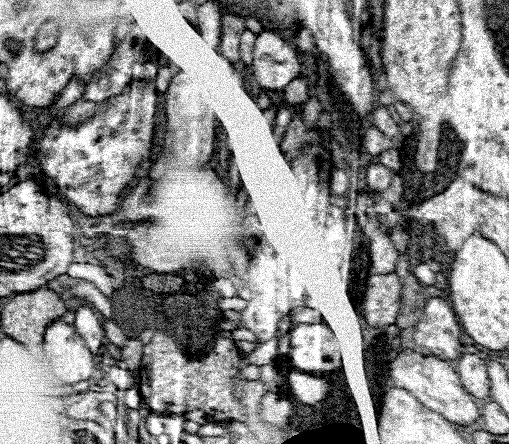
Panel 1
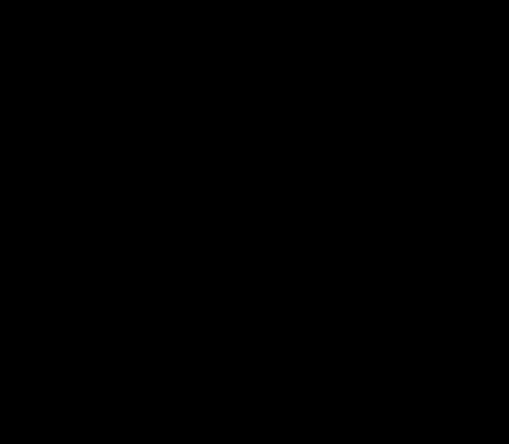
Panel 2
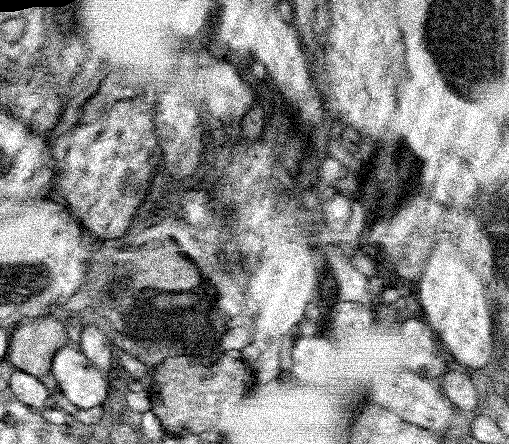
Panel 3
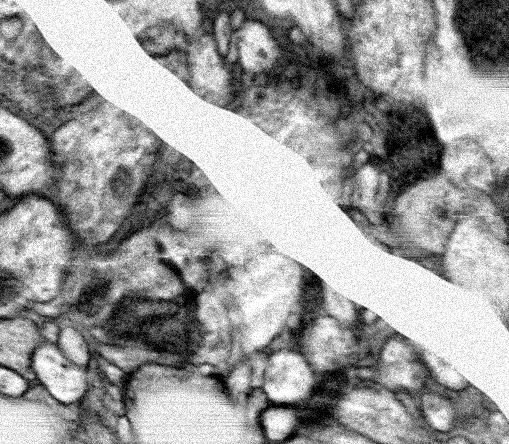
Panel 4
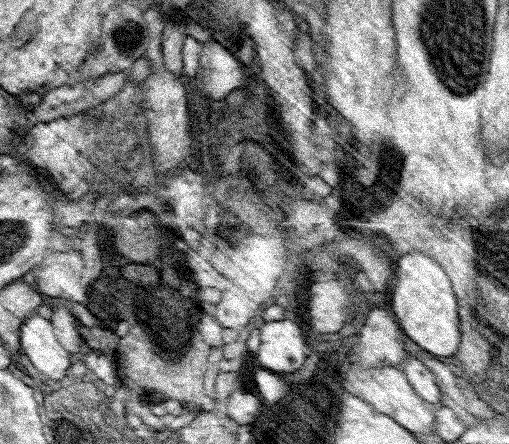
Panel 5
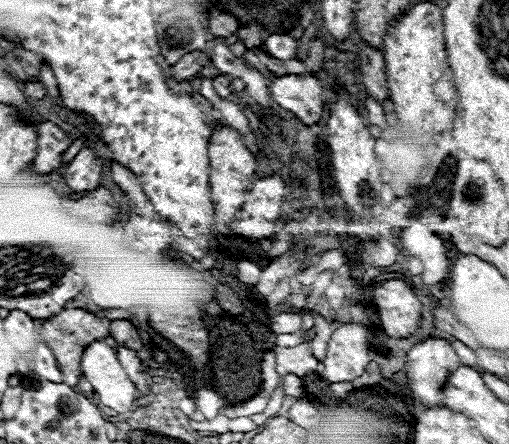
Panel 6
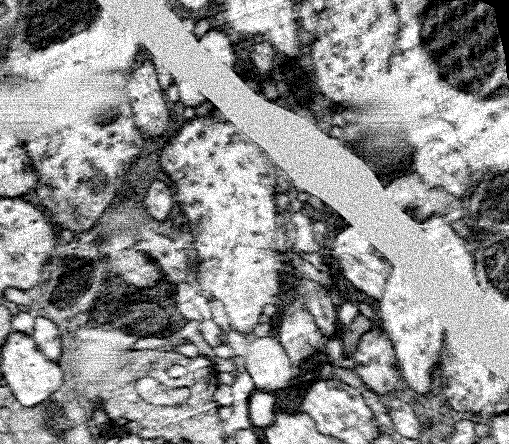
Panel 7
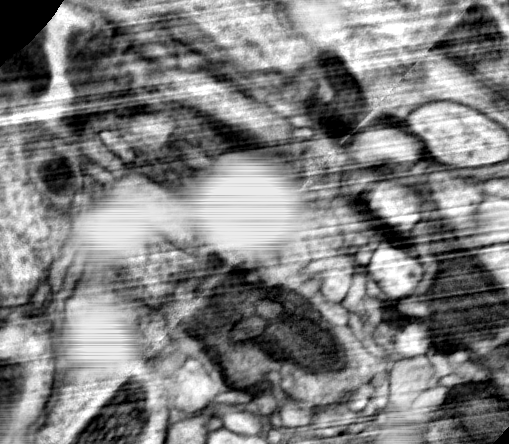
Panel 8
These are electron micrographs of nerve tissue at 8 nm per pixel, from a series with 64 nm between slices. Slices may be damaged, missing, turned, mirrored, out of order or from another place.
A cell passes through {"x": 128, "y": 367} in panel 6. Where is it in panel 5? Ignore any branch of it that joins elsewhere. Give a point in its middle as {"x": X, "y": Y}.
{"x": 66, "y": 329}

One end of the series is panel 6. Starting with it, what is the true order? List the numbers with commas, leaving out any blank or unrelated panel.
6, 8, 5, 1, 3, 4, 7

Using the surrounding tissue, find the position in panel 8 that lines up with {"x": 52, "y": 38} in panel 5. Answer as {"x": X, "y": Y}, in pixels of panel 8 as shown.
{"x": 11, "y": 236}

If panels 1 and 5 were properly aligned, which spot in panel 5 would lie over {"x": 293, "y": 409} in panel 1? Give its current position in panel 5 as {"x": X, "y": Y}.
{"x": 258, "y": 405}

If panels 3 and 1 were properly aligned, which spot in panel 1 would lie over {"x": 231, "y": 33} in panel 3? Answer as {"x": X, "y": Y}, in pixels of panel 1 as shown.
{"x": 279, "y": 0}

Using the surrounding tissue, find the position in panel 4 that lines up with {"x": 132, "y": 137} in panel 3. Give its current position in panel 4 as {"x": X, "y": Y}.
{"x": 128, "y": 135}

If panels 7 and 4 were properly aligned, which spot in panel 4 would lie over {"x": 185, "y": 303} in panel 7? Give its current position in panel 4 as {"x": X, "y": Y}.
{"x": 205, "y": 314}

